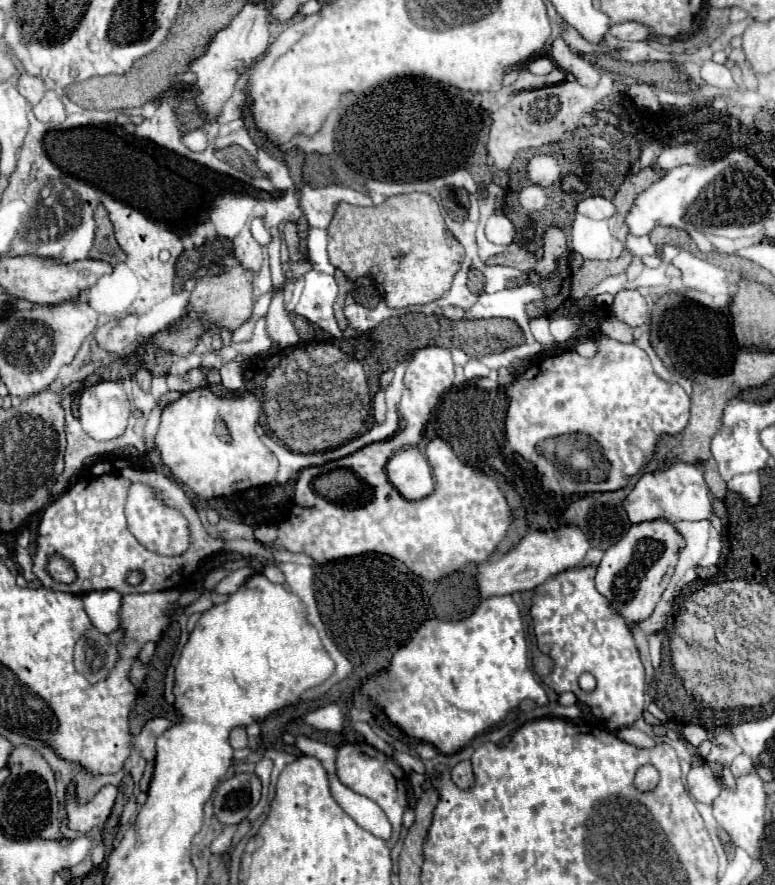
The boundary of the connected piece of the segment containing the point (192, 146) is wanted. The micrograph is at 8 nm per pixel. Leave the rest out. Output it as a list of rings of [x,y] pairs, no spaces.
[[[204,129],[190,131],[188,135],[184,135],[184,137],[182,137],[182,143],[184,143],[190,151],[204,151],[204,149],[206,149],[206,145],[208,145],[206,131],[204,131]]]

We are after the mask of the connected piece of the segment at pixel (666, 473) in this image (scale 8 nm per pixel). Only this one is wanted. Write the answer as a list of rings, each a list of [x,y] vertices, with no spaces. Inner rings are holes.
[[[668,463],[664,469],[642,475],[630,495],[624,499],[622,507],[628,513],[628,521],[632,525],[652,519],[664,519],[668,523],[708,519],[720,534],[724,531],[727,535],[721,520],[712,513],[708,485],[704,481],[704,467],[700,467],[700,463]],[[680,479],[684,479],[684,499],[680,499]]]

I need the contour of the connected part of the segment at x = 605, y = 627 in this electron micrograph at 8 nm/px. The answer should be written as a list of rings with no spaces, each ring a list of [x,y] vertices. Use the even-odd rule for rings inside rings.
[[[594,565],[566,569],[546,579],[534,593],[530,615],[534,621],[534,635],[538,649],[554,661],[554,669],[544,677],[558,695],[572,691],[580,703],[588,705],[596,719],[606,723],[606,729],[618,733],[630,727],[644,711],[644,665],[638,657],[634,635],[626,619],[608,607],[608,599],[594,587]],[[582,673],[592,673],[598,681],[592,693],[584,693],[578,687]]]

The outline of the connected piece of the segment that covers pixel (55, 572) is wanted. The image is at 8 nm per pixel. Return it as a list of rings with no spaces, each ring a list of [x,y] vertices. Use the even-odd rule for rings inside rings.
[[[52,555],[52,559],[48,559],[48,575],[52,575],[52,579],[56,579],[58,583],[76,581],[76,571],[72,571],[72,563],[68,563],[68,559],[60,555]]]

